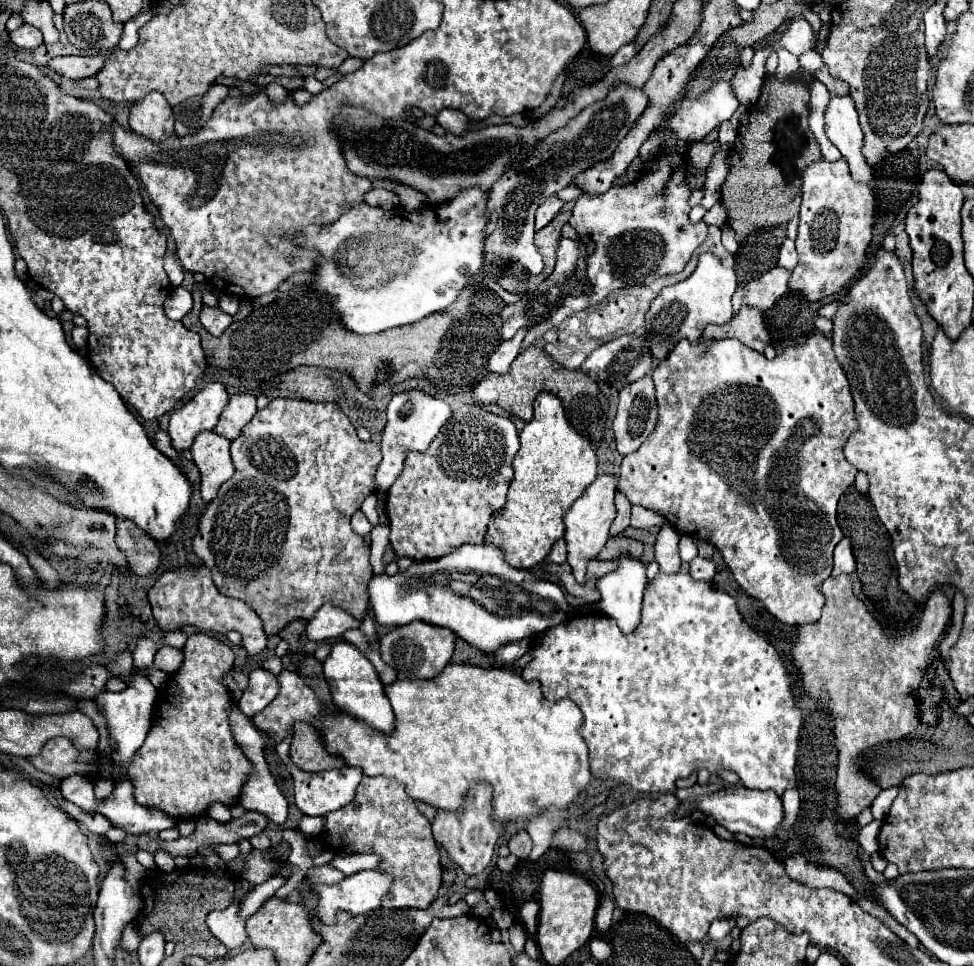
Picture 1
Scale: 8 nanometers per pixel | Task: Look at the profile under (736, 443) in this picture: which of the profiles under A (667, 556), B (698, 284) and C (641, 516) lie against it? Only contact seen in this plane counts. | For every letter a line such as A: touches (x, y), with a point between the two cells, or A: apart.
A: touches (673, 528)
B: touches (676, 343)
C: touches (651, 510)

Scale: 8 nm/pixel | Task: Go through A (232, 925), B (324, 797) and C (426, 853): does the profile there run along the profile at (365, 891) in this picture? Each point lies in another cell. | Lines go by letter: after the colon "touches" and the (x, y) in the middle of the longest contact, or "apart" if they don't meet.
A: apart
B: apart
C: touches (390, 887)

